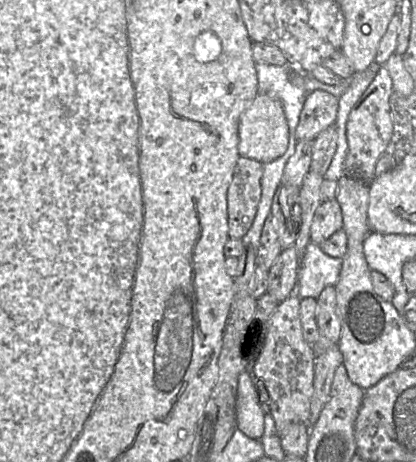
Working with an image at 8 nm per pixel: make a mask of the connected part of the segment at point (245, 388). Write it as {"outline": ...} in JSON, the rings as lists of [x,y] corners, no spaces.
{"outline":[[[247,371],[238,377],[236,396],[236,429],[251,439],[260,440],[264,433],[264,411],[257,389]]]}

